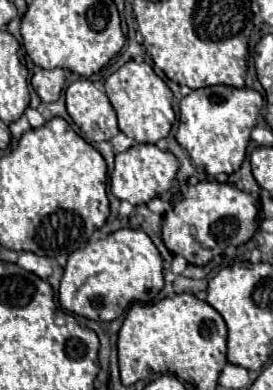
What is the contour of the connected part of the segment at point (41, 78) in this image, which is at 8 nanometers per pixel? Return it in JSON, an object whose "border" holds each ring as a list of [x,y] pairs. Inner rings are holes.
{"border":[[[36,68],[32,76],[32,86],[42,98],[42,102],[56,102],[64,88],[64,70],[62,68],[54,68],[54,70]]]}

